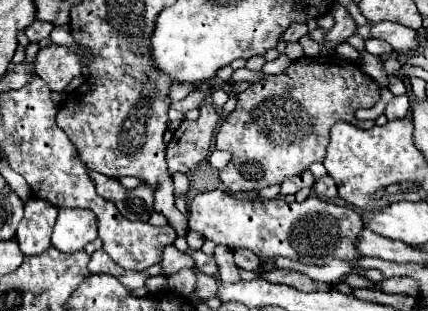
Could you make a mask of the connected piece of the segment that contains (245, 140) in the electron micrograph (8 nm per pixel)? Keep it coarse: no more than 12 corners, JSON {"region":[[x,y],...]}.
{"region":[[337,55],[253,83],[221,123],[219,171],[251,191],[325,159],[379,85]]}

